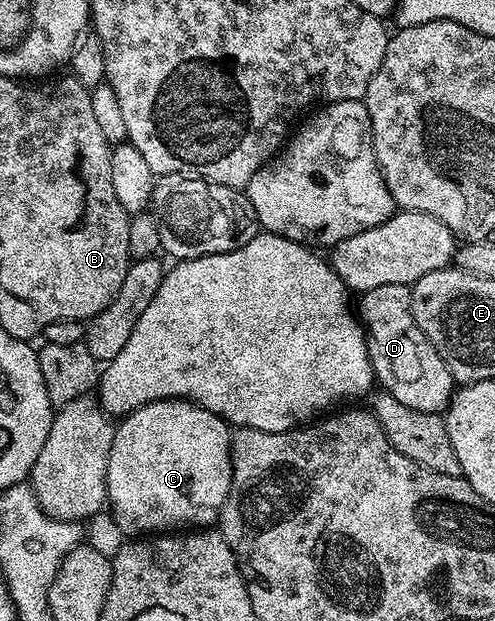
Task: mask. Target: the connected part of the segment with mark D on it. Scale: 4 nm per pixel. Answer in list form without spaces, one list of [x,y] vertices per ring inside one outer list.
[[[388,283],[388,287],[372,287],[372,291],[361,294],[356,305],[356,313],[362,322],[366,334],[366,350],[370,356],[370,362],[374,368],[374,376],[377,384],[385,392],[392,394],[404,407],[412,407],[416,411],[428,411],[441,414],[449,406],[455,392],[456,382],[450,368],[444,363],[444,359],[436,351],[436,347],[416,327],[414,316],[410,310],[411,286],[400,283]]]

